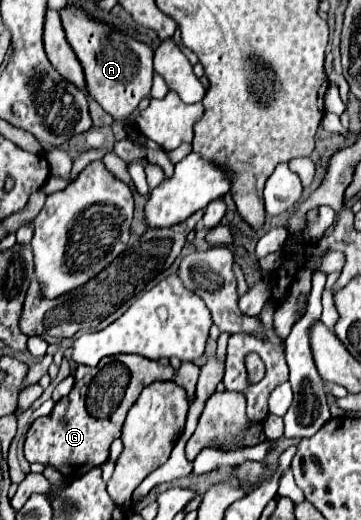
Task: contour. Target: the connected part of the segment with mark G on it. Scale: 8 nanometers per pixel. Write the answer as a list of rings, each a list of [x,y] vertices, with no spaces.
[[[136,354],[104,357],[97,367],[78,367],[74,373],[76,383],[70,395],[60,399],[48,417],[40,417],[32,423],[24,441],[24,457],[30,464],[58,467],[62,475],[74,481],[108,459],[110,443],[120,437],[126,413],[146,385],[152,381],[178,381],[192,399],[198,371],[200,367],[194,363],[184,363],[178,371],[174,371],[170,365],[160,365],[158,361]]]

